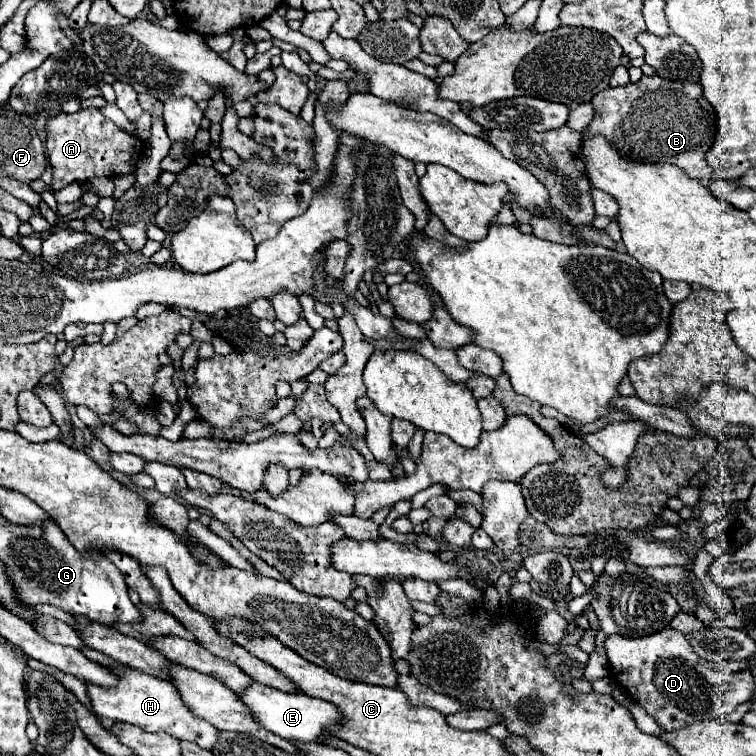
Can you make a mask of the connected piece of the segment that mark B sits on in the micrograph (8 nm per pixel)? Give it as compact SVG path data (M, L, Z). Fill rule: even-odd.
M658 75L654 77L642 77L638 83L628 83L624 87L608 87L600 95L592 99L594 105L594 121L586 127L582 133L582 139L590 139L596 135L604 135L608 143L612 143L628 161L636 163L670 163L680 169L690 179L698 181L708 181L712 175L712 169L708 167L704 155L714 143L716 137L716 111L710 105L710 101L702 93L700 83L678 83L678 81L668 81Z

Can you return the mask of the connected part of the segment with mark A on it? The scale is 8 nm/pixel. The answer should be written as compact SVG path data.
M86 107L76 113L60 113L52 117L46 123L46 133L46 153L54 171L52 189L62 189L70 183L86 183L94 177L132 173L132 163L144 151L144 141L120 131L96 107Z

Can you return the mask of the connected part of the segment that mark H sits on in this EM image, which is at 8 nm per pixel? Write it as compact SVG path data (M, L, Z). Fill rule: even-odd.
M114 669L112 671L120 677L120 683L116 687L98 687L98 685L86 685L88 695L92 699L92 709L96 715L110 717L124 723L134 723L142 727L144 731L164 731L180 741L194 741L204 749L212 749L220 737L220 729L216 729L206 719L194 715L188 705L182 701L180 691L164 679L146 675L136 669Z

